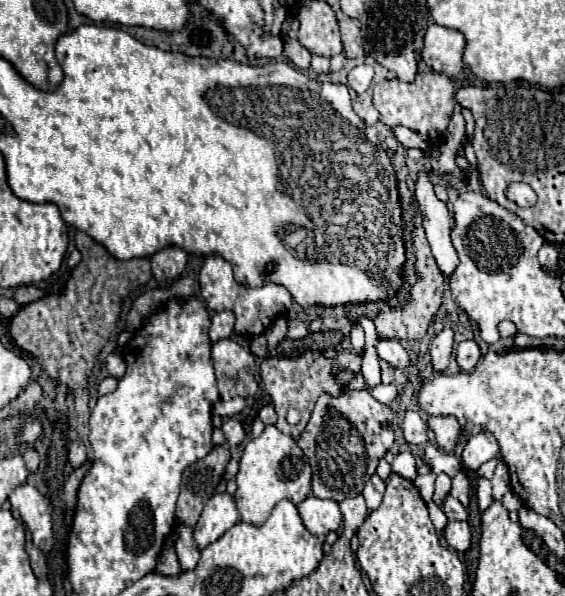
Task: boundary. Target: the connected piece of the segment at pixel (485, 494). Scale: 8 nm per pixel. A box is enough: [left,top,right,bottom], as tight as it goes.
[477,476,491,512]

